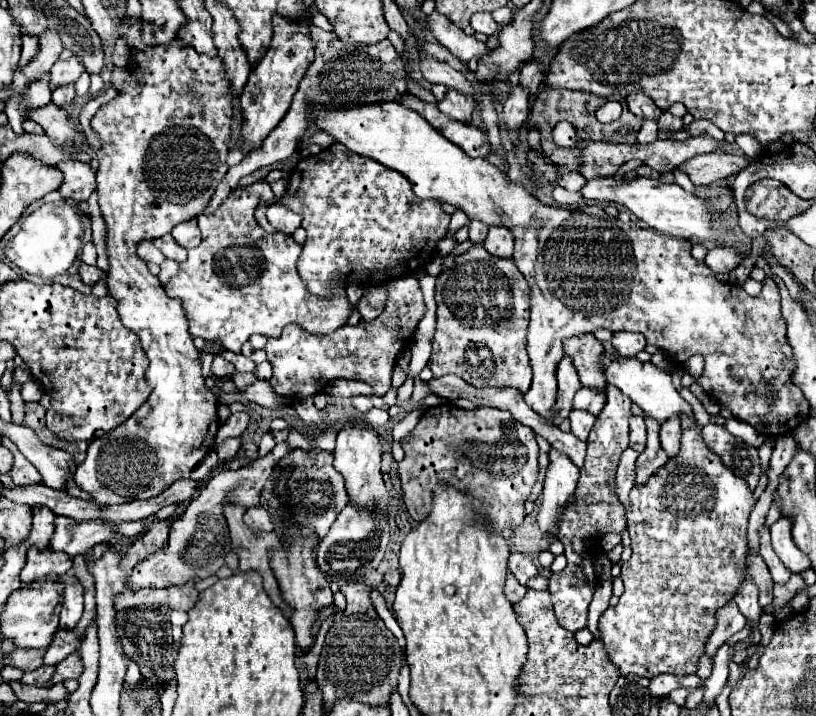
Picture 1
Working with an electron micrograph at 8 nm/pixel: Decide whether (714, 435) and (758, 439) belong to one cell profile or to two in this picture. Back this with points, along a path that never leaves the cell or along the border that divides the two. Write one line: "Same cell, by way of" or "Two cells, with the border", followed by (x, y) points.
Two cells, with the border (724, 426), (733, 436), (758, 449)

